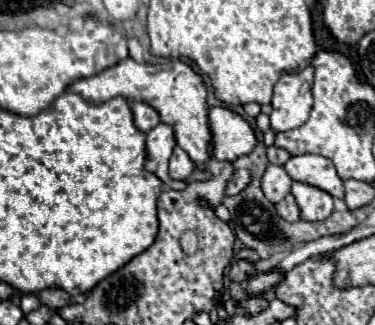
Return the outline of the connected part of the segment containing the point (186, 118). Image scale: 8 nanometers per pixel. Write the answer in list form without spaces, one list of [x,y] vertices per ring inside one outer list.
[[[128,56],[92,78],[76,80],[68,90],[96,104],[116,96],[124,96],[130,102],[134,100],[146,102],[158,110],[162,122],[174,126],[178,146],[192,158],[198,170],[206,170],[206,164],[212,162],[212,130],[208,122],[208,102],[206,102],[208,90],[202,76],[196,74],[186,62],[168,60],[164,64],[138,64]]]

